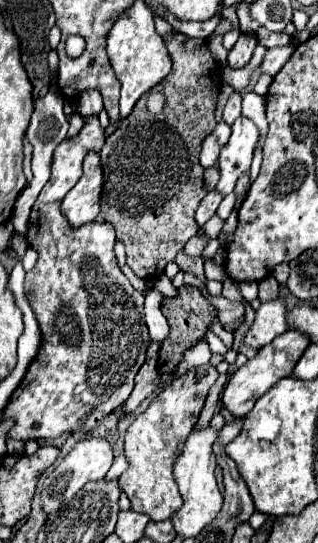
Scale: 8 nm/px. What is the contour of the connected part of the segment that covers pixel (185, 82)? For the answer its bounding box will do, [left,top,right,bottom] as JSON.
[99,35,221,279]

